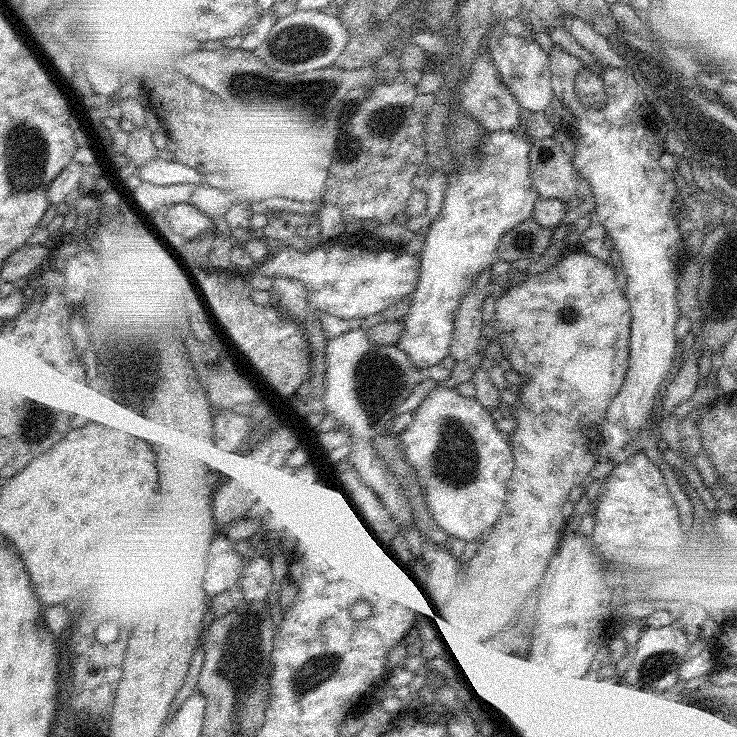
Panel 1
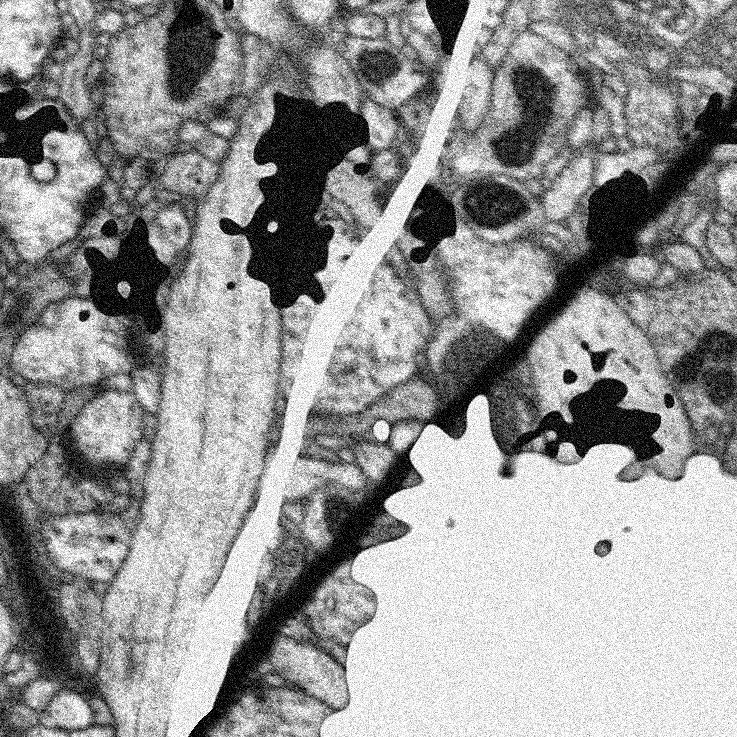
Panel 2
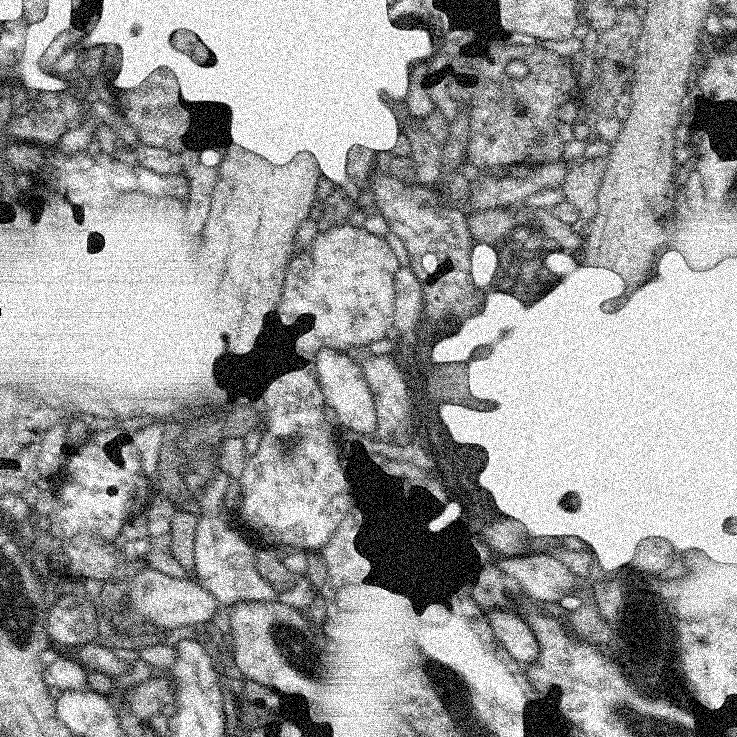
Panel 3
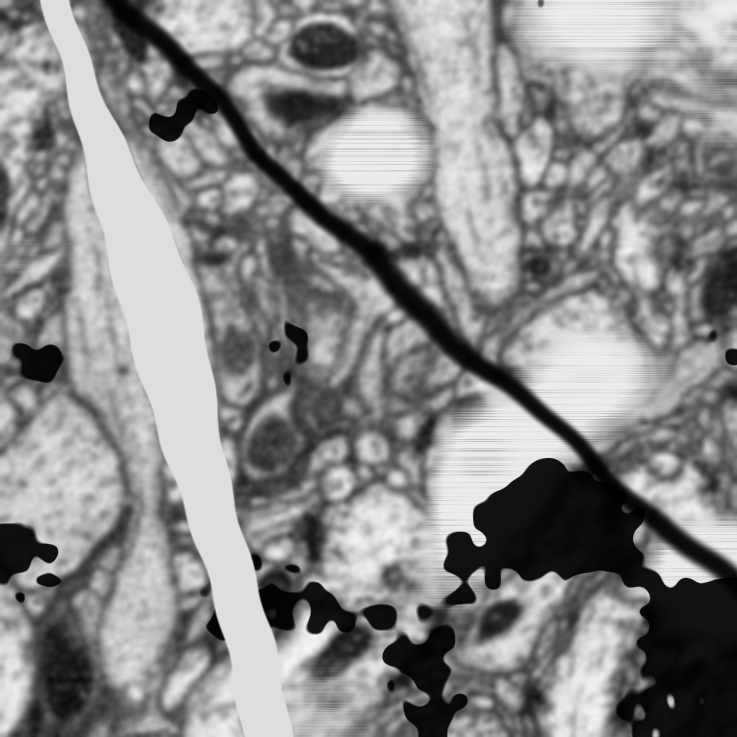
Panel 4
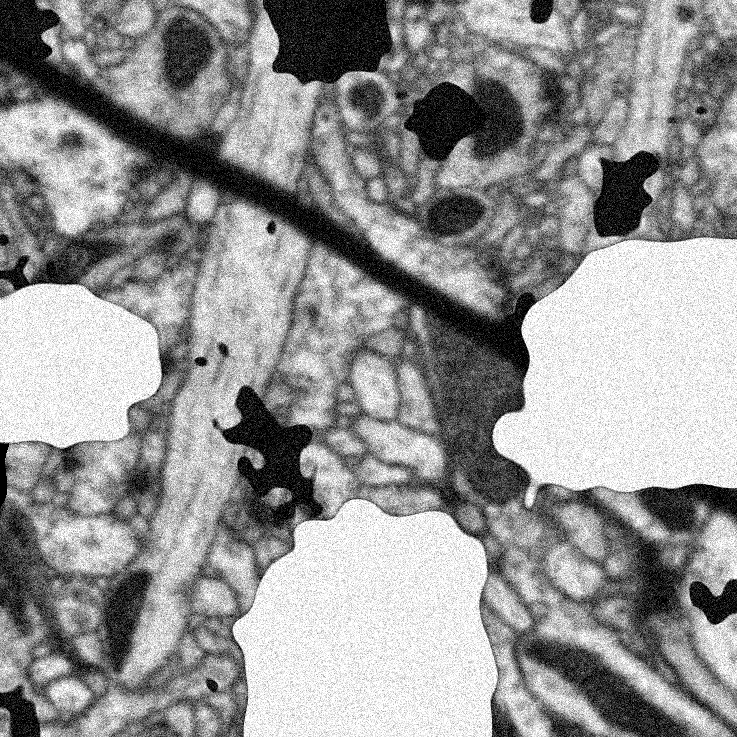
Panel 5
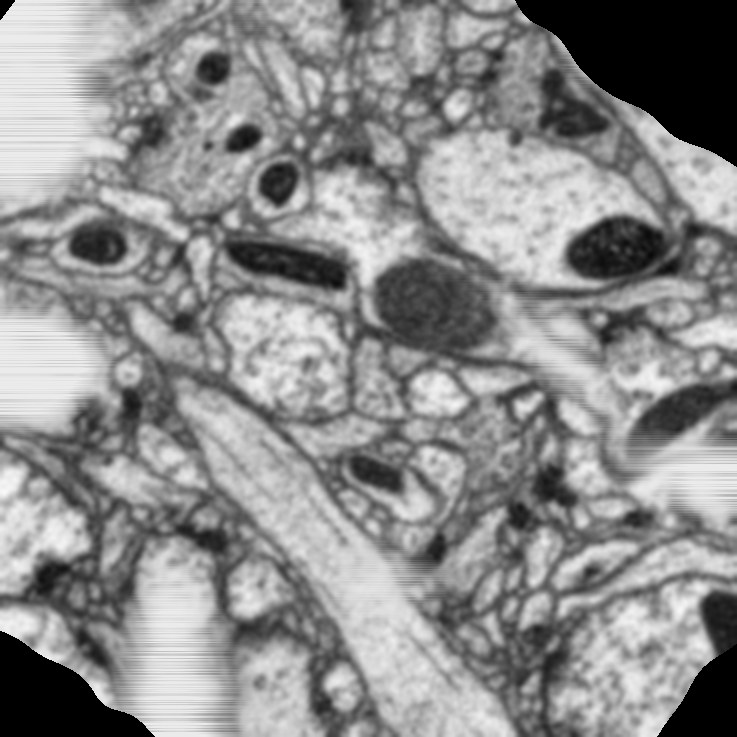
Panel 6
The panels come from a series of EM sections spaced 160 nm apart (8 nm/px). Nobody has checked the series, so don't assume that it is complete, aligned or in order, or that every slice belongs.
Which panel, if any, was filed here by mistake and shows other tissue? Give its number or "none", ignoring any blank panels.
none

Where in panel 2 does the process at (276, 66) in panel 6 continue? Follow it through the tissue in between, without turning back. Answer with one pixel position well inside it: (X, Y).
(574, 180)

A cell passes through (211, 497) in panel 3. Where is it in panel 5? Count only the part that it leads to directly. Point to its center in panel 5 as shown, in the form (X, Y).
(235, 560)

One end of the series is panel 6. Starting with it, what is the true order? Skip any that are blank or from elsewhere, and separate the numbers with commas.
6, 2, 5, 3, 4, 1

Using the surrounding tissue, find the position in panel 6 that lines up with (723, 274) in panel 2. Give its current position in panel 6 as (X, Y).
(511, 35)

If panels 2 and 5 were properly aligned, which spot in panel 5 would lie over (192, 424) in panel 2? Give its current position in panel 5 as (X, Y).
(197, 405)

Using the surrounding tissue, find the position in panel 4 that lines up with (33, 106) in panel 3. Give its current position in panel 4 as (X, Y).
(719, 105)

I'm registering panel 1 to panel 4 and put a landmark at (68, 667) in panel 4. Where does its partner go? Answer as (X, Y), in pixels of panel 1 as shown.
(89, 680)

